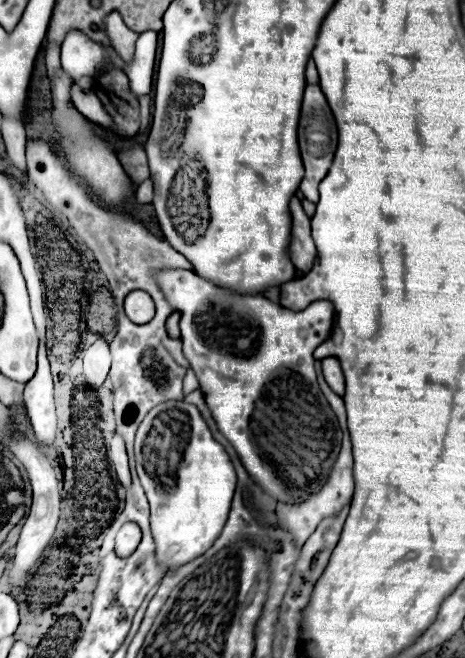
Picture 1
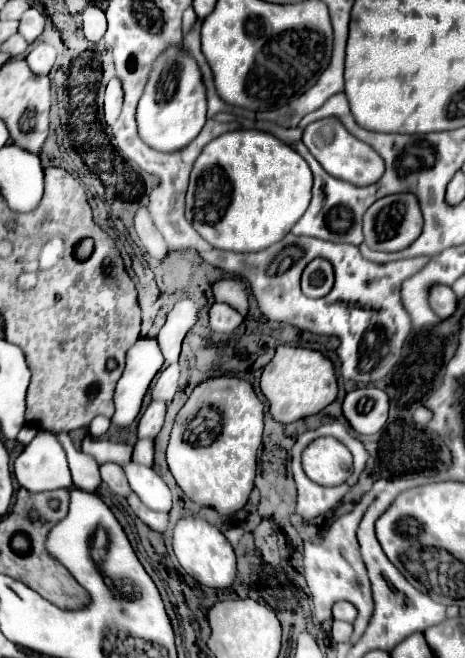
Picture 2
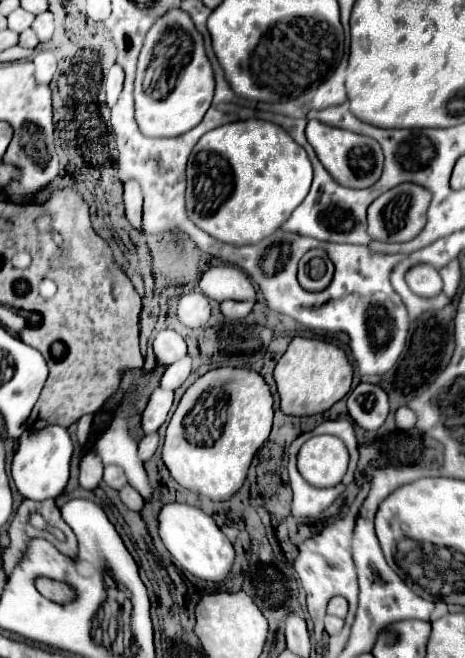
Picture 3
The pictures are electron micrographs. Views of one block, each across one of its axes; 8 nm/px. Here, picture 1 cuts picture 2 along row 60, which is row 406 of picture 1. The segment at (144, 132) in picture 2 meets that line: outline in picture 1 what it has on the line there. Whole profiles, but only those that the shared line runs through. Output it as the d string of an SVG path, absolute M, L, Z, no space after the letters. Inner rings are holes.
M168 400L154 406L136 432L136 470L152 508L156 558L166 570L204 554L226 524L236 490L234 466L194 404Z

